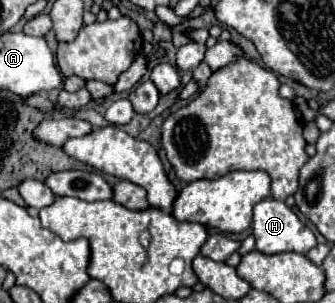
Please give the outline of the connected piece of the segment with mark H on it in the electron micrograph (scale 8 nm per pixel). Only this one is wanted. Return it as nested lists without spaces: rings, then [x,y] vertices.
[[[264,198],[254,206],[252,222],[256,250],[262,254],[298,252],[306,254],[316,246],[314,232],[280,200]]]

